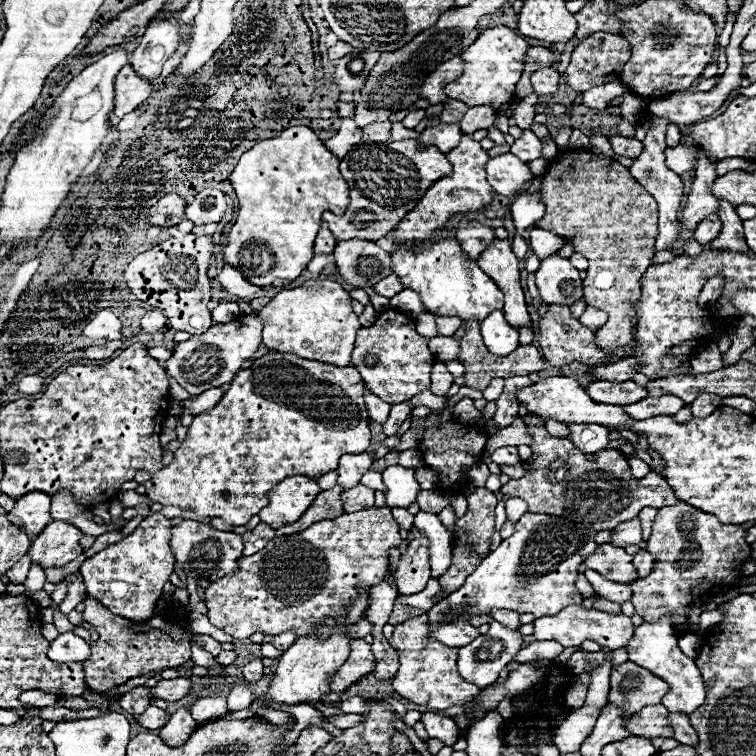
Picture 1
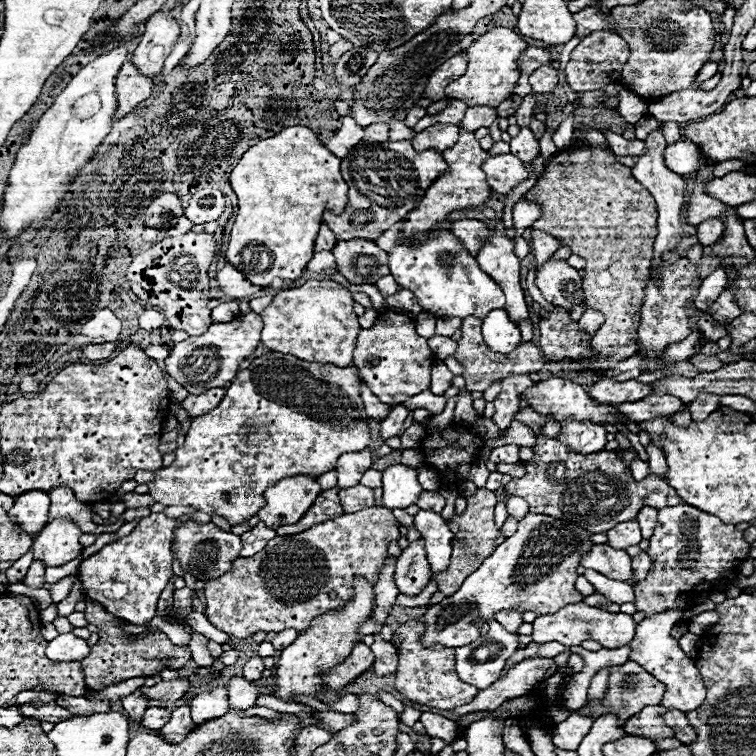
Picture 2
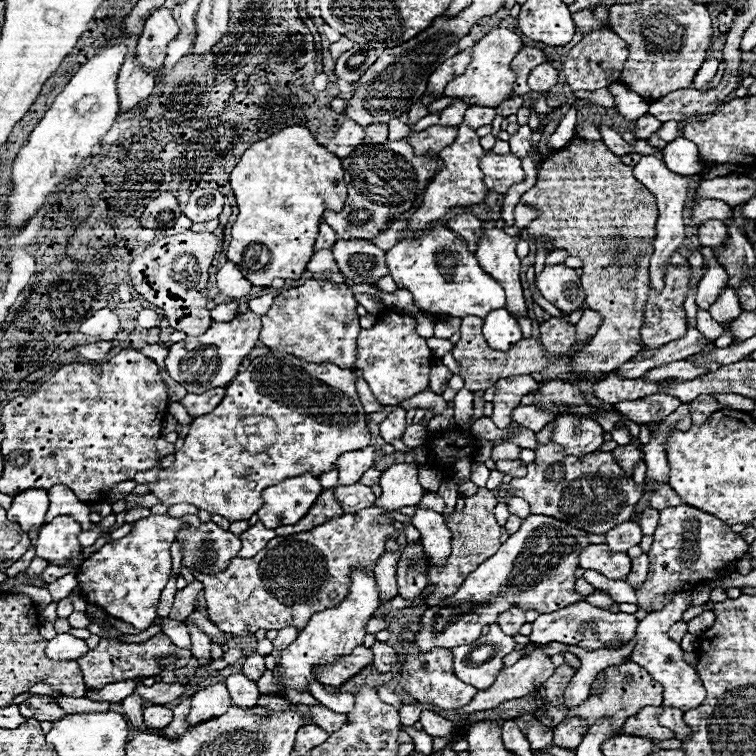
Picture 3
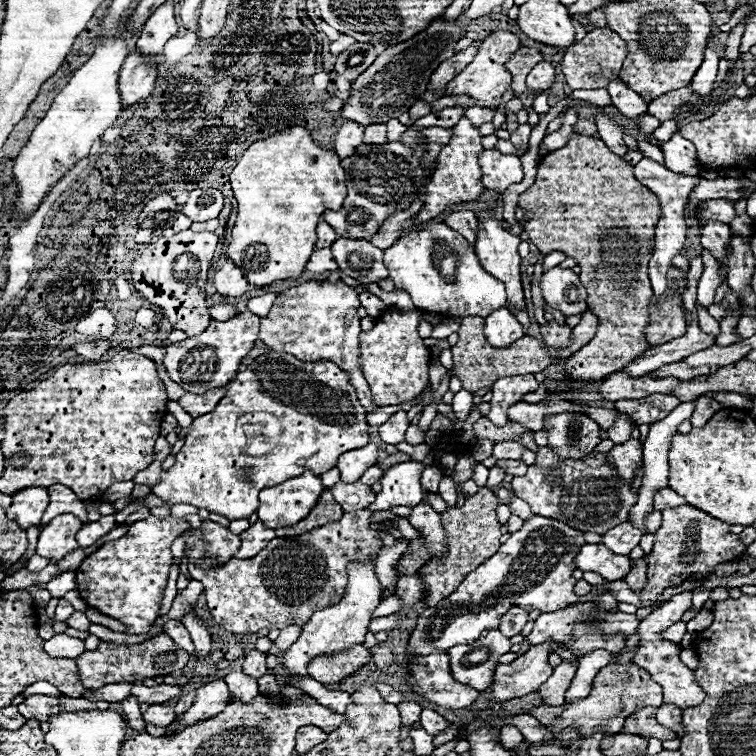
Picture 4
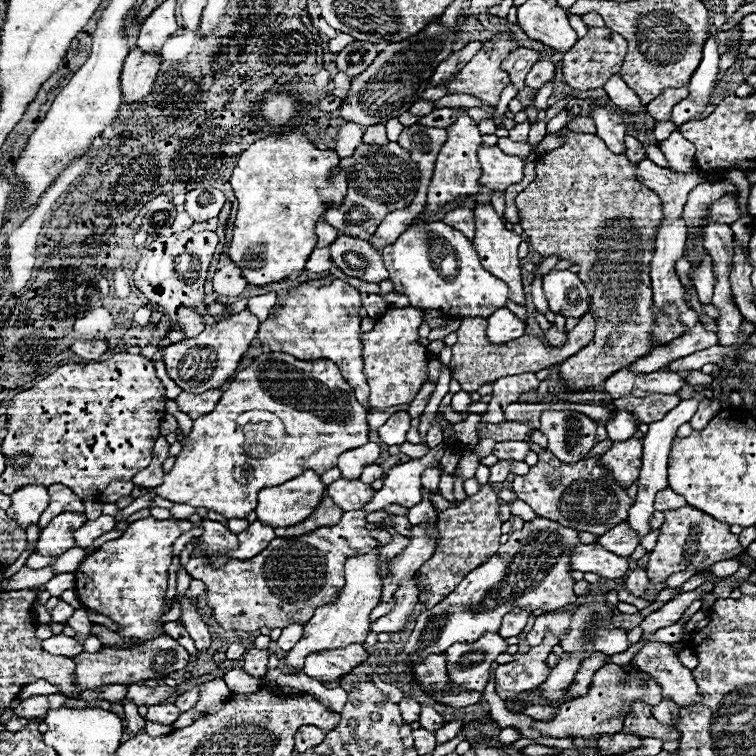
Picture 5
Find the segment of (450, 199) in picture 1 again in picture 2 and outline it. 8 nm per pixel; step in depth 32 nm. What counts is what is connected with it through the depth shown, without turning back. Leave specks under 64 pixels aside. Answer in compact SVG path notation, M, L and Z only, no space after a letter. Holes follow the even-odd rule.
M462 128L458 142L452 148L444 150L442 156L448 164L448 170L442 172L442 176L438 176L430 184L422 202L404 218L406 224L400 232L402 240L410 240L410 236L422 236L422 232L430 232L430 228L436 228L436 224L442 222L448 216L448 212L452 212L452 210L464 210L464 208L474 208L474 206L484 204L492 192L490 186L486 184L486 176L480 168L482 166L480 162L486 160L486 150L480 148L478 140L474 138L474 132Z

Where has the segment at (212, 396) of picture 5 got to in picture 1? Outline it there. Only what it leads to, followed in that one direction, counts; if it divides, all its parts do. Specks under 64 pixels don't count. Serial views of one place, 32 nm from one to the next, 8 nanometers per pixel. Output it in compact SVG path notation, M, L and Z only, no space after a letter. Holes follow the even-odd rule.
M214 388L214 390L208 390L200 396L192 396L190 400L184 402L184 408L192 414L192 416L198 416L198 414L204 414L208 410L212 410L224 396L224 388Z

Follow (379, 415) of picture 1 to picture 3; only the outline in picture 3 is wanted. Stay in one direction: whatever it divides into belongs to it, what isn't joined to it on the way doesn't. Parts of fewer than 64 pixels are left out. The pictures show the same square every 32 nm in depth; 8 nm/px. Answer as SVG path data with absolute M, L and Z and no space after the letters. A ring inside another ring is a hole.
M308 280L306 284L302 284L298 288L282 290L274 298L272 308L262 316L260 340L270 350L294 354L296 358L306 360L306 362L334 362L340 368L352 370L354 372L354 384L356 384L360 402L366 408L366 414L374 414L374 412L380 412L382 406L378 402L374 402L374 396L372 396L366 380L362 378L362 372L356 368L356 340L358 340L358 334L362 330L360 324L358 324L358 318L360 316L356 314L356 306L358 306L358 300L356 300L354 292L346 284L334 284L334 282L324 282L324 280Z

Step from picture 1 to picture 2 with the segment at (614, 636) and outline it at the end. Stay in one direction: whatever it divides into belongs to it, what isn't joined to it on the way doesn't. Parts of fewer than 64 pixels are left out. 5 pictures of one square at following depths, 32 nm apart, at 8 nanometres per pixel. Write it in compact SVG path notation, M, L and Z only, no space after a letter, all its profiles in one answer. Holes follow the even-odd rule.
M578 602L578 604L568 604L566 608L558 610L556 614L538 616L534 620L532 640L540 642L540 644L544 644L544 642L560 642L564 646L578 646L582 640L592 636L604 648L620 648L620 646L632 642L634 630L636 630L636 622L634 622L634 618L630 614L624 614L624 612L612 614L612 612L588 606L584 602Z

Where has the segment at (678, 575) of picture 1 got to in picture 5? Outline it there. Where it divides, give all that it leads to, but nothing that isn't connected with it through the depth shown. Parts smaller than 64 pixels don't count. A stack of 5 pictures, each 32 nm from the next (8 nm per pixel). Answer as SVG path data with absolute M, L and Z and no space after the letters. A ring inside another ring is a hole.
M682 506L678 510L664 512L664 516L666 516L666 522L660 528L660 538L656 542L656 548L650 552L650 560L648 560L648 568L646 568L652 588L642 598L650 598L656 592L660 592L664 580L672 572L688 570L688 568L706 572L712 564L730 560L744 552L744 548L738 544L738 536L730 532L730 526L718 524L718 520L714 520L712 516L706 516L704 512L698 512L696 508Z

